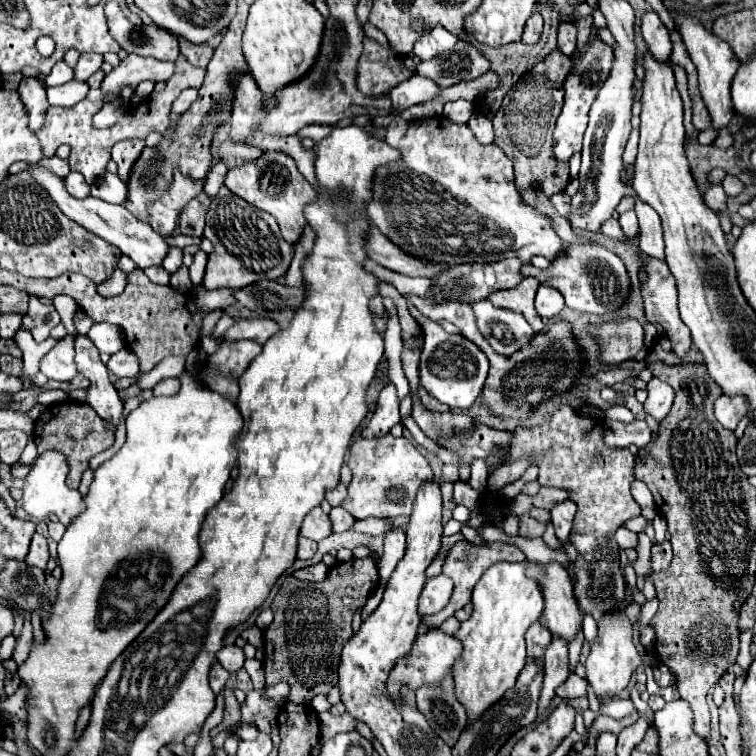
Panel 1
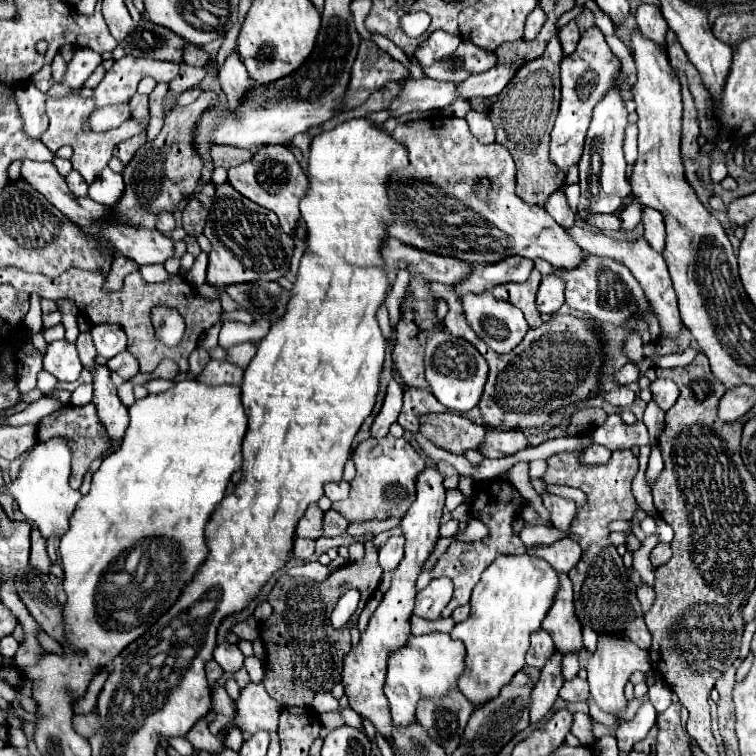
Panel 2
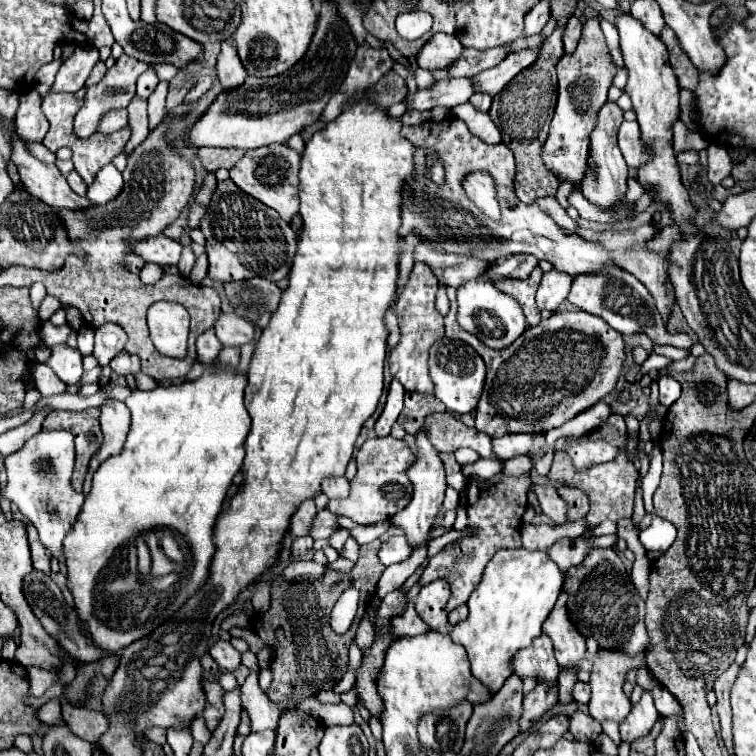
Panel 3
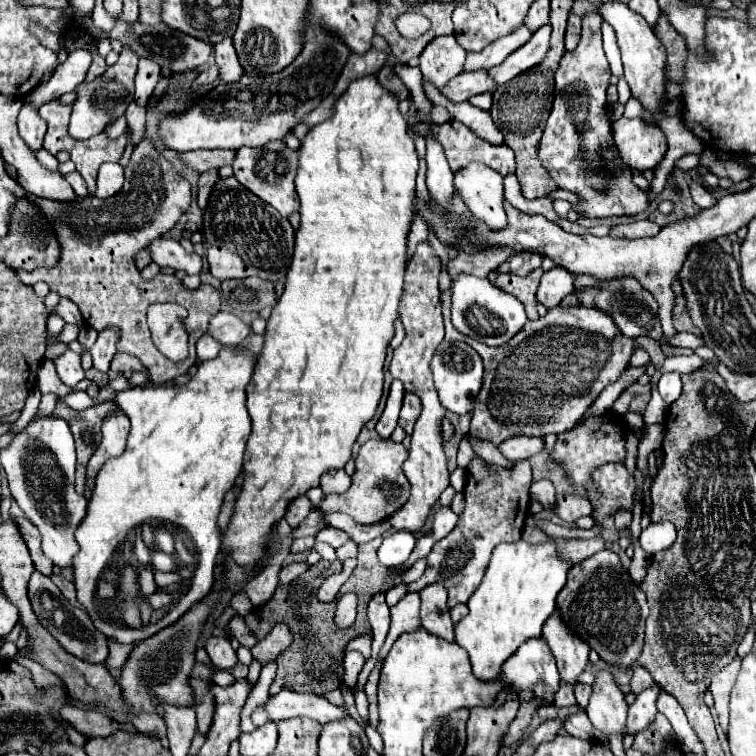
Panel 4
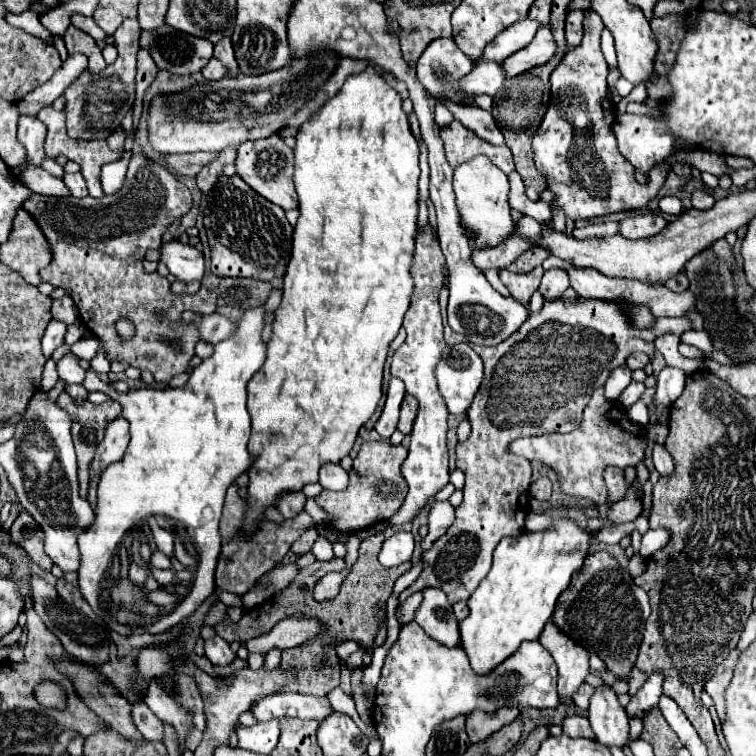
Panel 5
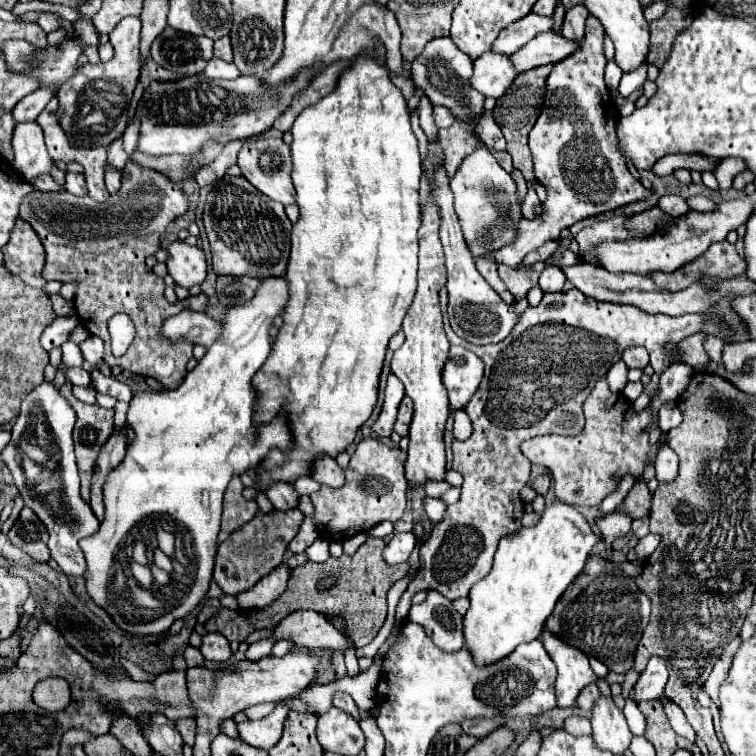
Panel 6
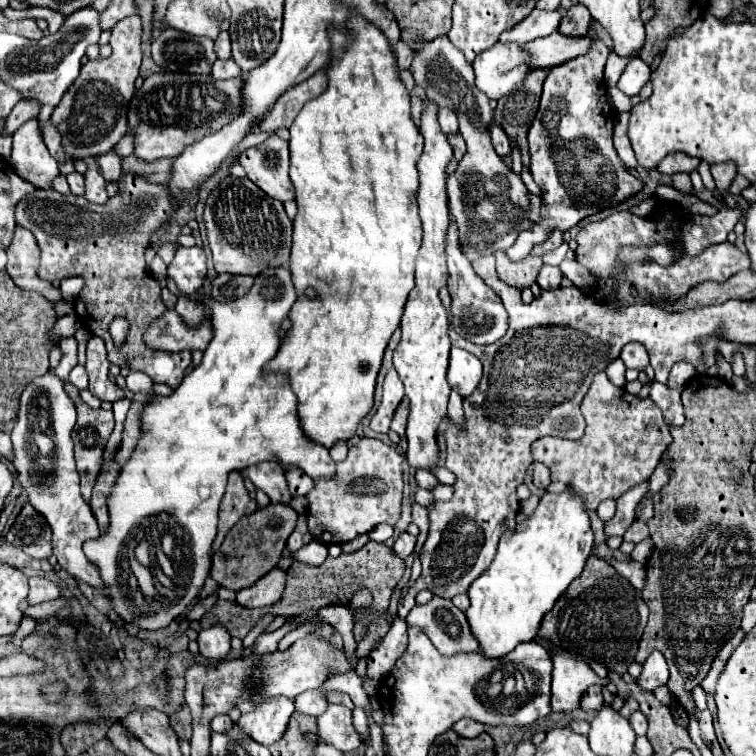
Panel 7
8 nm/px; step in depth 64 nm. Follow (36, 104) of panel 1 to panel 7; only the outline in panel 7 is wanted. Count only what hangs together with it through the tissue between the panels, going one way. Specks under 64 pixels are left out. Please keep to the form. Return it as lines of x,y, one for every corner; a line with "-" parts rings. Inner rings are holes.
28,120
12,134
12,158
10,164
20,178
28,180
36,188
52,188
52,180
58,176
58,162
50,156
38,122

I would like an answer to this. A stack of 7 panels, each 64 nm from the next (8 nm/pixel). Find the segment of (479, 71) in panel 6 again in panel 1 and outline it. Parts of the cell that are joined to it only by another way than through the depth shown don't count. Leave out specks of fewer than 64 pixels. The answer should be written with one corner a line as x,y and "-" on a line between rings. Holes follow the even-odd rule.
416,74
410,80
400,82
390,92
390,98
392,98
392,104
396,110
404,110
404,108
410,108
414,104
422,104
422,102
432,100
438,90
440,88
436,84
432,84
432,80

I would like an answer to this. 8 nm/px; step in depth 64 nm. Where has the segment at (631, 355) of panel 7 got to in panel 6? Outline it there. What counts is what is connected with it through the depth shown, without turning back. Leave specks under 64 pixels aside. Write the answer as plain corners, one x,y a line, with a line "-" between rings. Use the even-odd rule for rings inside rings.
628,348
622,356
628,368
644,368
648,364
648,352
644,348

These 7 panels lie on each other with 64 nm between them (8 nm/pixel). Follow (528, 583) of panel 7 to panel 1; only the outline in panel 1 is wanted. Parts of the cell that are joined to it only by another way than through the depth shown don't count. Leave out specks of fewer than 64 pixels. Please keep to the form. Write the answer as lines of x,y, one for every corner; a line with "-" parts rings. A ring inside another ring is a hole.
516,562
494,564
474,586
472,604
472,616
462,622
462,628
456,632
464,650
454,664
454,692
466,710
466,726
480,720
482,714
516,684
526,664
524,634
528,626
540,618
544,598
536,580
524,576
524,562

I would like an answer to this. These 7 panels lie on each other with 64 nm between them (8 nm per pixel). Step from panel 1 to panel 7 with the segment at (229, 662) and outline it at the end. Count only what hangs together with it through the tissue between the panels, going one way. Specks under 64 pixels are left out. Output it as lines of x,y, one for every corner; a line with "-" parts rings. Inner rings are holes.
214,626
198,634
198,646
206,660
224,660
230,652
230,636
222,626

